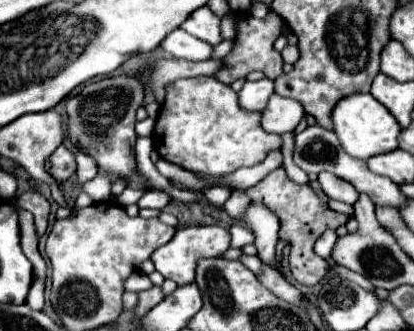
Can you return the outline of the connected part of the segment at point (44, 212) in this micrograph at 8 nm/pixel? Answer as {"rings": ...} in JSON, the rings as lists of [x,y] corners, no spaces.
{"rings":[[[26,192],[18,198],[18,204],[24,210],[32,212],[34,224],[36,224],[36,234],[42,236],[46,232],[46,226],[48,226],[48,214],[50,214],[48,200],[40,192]]]}

